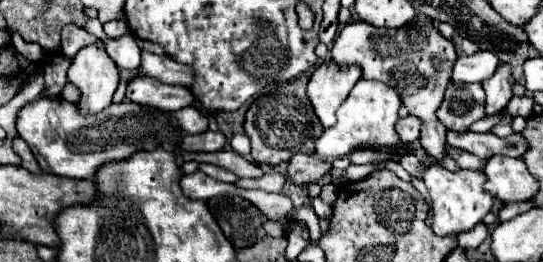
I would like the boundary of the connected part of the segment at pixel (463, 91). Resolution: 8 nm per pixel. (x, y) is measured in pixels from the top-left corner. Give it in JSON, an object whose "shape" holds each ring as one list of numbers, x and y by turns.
{"shape":[[451,83,437,109,437,119,449,131,467,131,471,123,485,117,485,93,481,83]]}

